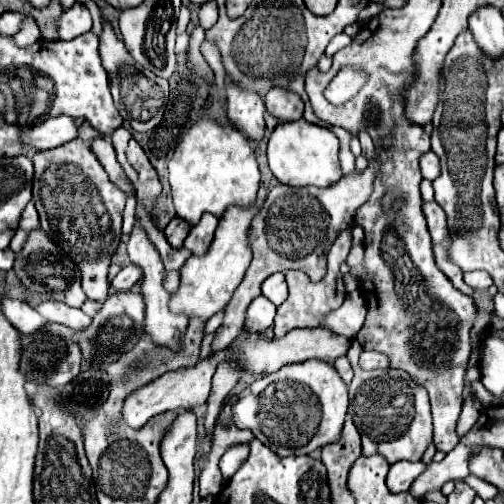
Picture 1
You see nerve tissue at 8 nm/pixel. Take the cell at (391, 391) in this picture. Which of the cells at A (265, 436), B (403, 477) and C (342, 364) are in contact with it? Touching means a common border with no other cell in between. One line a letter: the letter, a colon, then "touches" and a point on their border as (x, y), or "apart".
A: touches (348, 399)
B: touches (405, 460)
C: touches (352, 376)

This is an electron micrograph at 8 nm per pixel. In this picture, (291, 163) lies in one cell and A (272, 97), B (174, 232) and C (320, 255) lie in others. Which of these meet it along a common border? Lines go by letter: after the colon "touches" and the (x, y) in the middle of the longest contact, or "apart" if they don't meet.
A: touches (290, 121)
B: apart
C: touches (312, 185)

